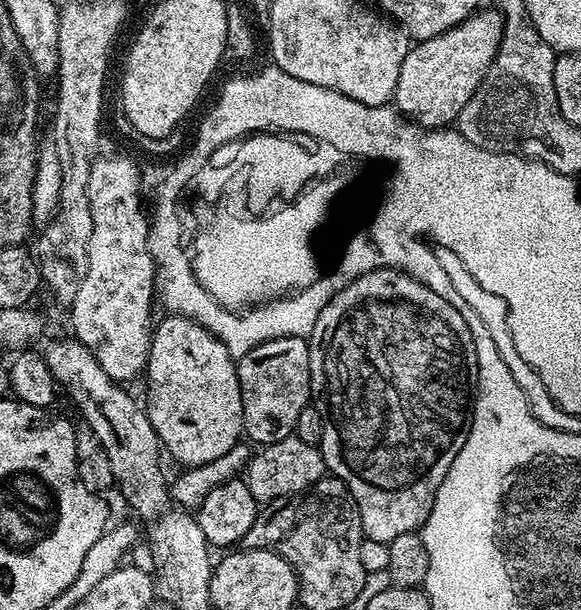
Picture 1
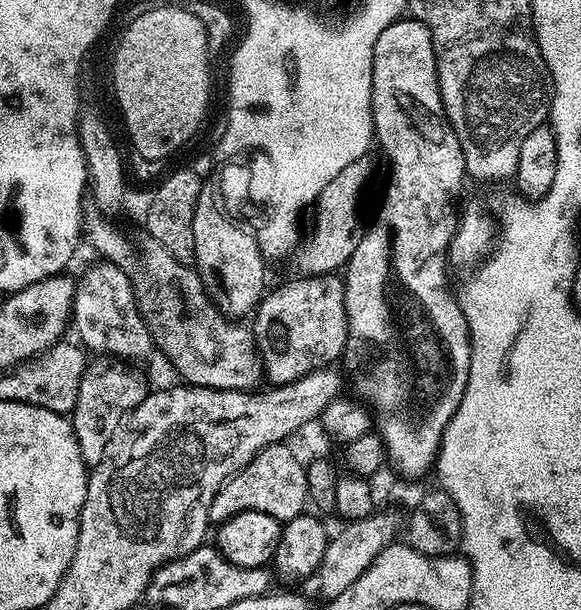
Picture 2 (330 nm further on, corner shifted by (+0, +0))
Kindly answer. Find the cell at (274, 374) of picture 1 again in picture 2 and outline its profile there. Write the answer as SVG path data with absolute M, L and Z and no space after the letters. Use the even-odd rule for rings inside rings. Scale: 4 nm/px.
M339 275L306 276L296 278L293 284L284 284L267 293L256 305L250 331L256 338L256 349L266 369L266 380L269 385L289 384L319 368L335 365L336 359L350 344L348 338L348 319L344 305L344 282Z

